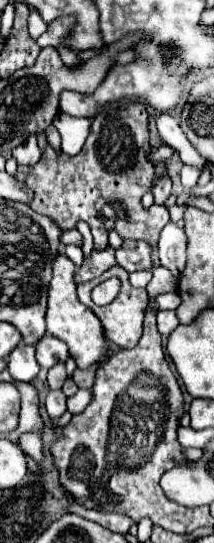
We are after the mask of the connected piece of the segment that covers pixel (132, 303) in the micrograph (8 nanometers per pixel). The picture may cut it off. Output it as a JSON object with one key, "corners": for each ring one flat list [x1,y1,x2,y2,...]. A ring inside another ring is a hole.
{"corners":[[115,265,115,267,111,267,109,271,105,271,101,277,97,277,97,279,93,279,93,281,87,281,87,283,81,283,81,285,77,287,77,295,79,295,79,301,85,303,87,307,91,307,91,309,95,311,95,315,101,319,101,323,103,323,103,327,105,327,105,335,107,335,107,339,109,339,111,343,115,343,115,345,119,345,119,347,135,347,135,345,139,343,141,331,143,331,143,313,145,313,145,307,147,307,147,291,145,291,145,289,135,289,135,287,129,283,129,273,127,273,125,269,121,269,119,265],[113,275,117,275,117,277,123,281,121,293,117,295,117,299,115,299,113,303,109,303,109,305,105,305,105,307,95,305,95,303,91,301,91,291,93,291,93,287,99,285,99,283,103,283,105,279,113,277]]}

